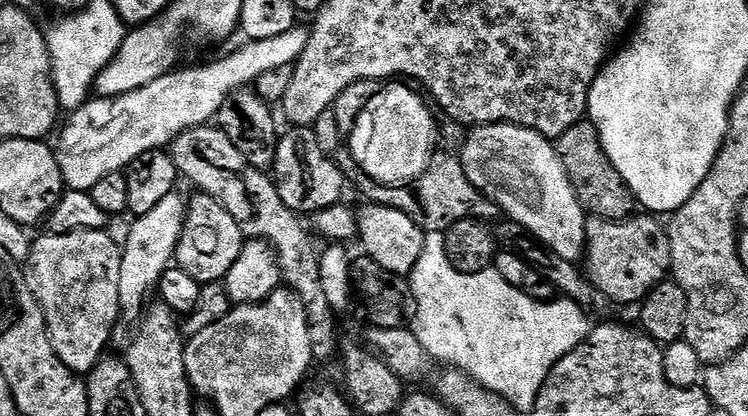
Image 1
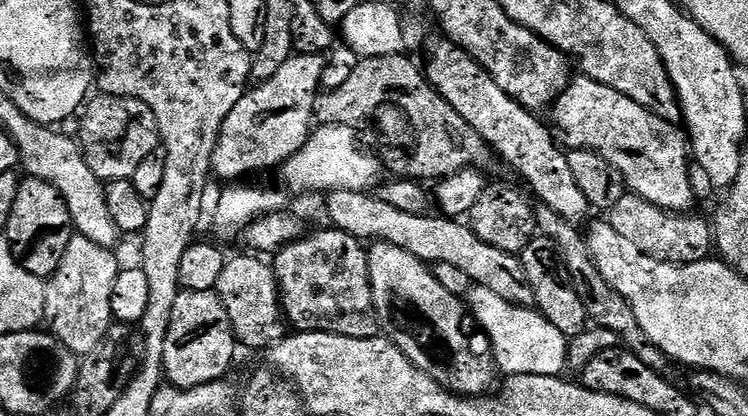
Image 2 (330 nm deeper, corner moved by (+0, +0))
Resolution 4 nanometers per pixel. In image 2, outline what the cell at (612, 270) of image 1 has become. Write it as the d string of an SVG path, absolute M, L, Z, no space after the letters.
M625 194L622 199L620 199L615 206L610 210L610 222L614 226L614 230L618 230L618 234L622 234L622 238L628 239L629 242L634 242L634 246L638 246L638 250L642 250L648 256L655 256L658 260L670 260L673 262L679 262L682 264L693 264L699 260L709 259L714 252L714 235L713 235L713 225L709 223L708 220L704 221L700 216L688 216L692 214L681 214L679 212L667 212L665 208L659 208L654 206L649 200L643 200L642 197L635 194Z

